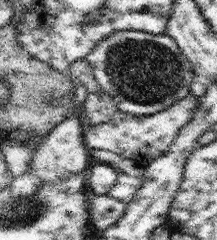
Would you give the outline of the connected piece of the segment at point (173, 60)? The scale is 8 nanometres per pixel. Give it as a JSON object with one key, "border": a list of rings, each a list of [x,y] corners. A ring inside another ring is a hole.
{"border":[[[119,30],[104,38],[83,59],[91,66],[101,90],[114,98],[118,110],[135,116],[149,116],[169,108],[191,94],[191,83],[196,79],[193,65],[182,53],[178,44],[165,33],[153,35],[137,30]]]}

